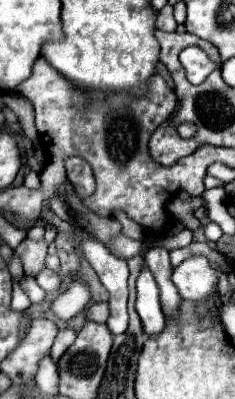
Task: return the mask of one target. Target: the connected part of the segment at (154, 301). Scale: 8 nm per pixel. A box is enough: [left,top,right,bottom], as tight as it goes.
[136,268,166,336]

